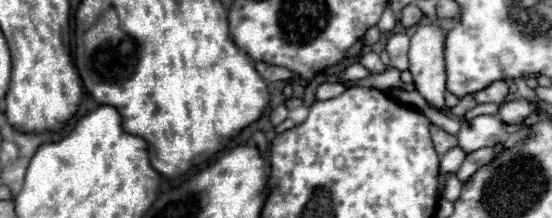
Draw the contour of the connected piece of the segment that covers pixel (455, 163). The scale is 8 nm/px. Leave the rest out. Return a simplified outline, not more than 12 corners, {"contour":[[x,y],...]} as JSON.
{"contour":[[451,148],[439,162],[439,190],[447,176],[455,174],[465,160],[461,148]]}

